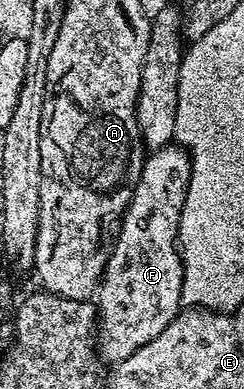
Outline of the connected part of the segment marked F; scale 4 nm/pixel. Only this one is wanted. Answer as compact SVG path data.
M178 144L144 157L137 188L123 211L97 291L97 351L104 363L125 360L179 315L183 261L179 255L181 208L191 179L191 155Z

